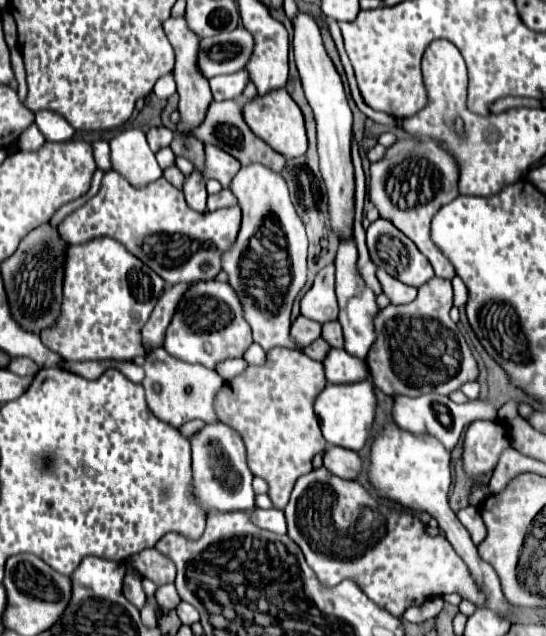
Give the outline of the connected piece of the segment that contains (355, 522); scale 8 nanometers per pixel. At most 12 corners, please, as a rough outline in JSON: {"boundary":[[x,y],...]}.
{"boundary":[[324,466],[284,514],[322,586],[402,616],[484,594],[446,538]]}

